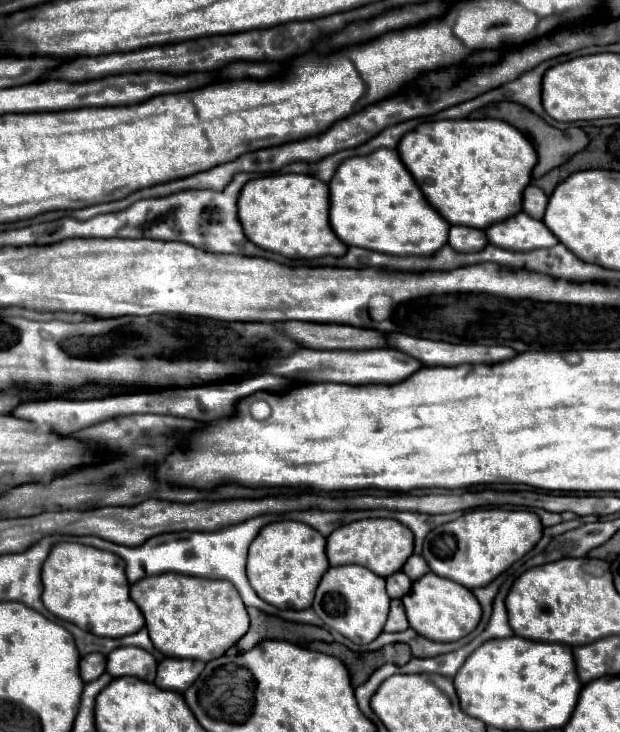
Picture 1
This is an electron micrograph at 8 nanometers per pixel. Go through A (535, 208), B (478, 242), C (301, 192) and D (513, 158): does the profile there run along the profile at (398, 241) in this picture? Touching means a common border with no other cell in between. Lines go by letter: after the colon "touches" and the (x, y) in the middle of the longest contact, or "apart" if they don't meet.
A: apart
B: touches (448, 234)
C: touches (328, 219)
D: touches (420, 189)

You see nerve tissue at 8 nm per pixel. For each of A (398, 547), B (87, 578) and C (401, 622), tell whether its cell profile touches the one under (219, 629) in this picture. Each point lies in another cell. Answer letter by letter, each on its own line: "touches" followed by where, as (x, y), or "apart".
A: apart
B: touches (137, 605)
C: apart

